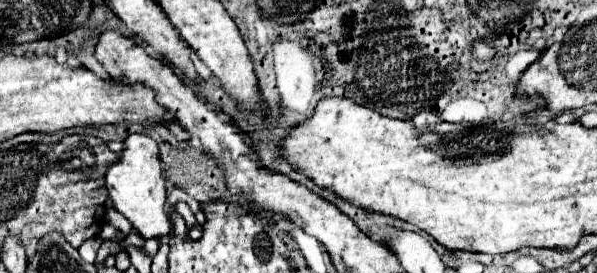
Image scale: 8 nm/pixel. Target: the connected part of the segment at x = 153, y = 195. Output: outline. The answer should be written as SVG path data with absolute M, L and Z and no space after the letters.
M129 135L123 143L125 149L119 153L117 161L107 167L105 173L105 187L109 191L109 197L113 199L113 207L125 219L129 219L129 223L137 229L141 237L163 237L171 231L171 221L163 209L167 195L165 181L161 177L157 143L147 135Z

